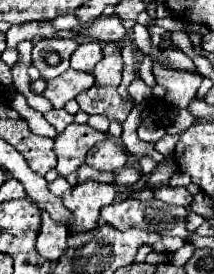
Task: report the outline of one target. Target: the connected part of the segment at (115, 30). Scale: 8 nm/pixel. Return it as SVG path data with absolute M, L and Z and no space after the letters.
M111 16L111 18L97 18L89 28L81 30L83 34L89 34L91 38L95 40L103 40L103 42L109 42L109 40L121 40L123 36L127 36L127 28L123 26L123 20L117 18L117 16Z

